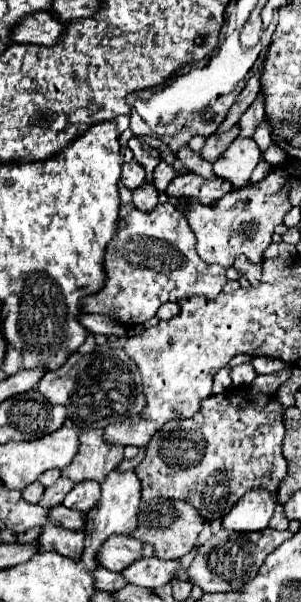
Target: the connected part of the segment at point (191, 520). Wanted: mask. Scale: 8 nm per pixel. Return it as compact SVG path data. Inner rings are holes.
M150 499L142 501L138 513L138 527L130 533L130 537L142 543L150 543L158 559L180 559L182 555L190 553L196 547L196 537L202 527L204 519L188 503L170 499Z

